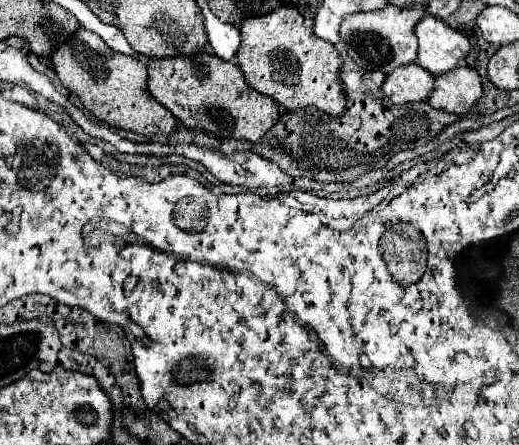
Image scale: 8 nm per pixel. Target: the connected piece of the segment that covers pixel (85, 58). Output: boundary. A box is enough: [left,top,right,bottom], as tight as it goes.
[51,30,177,136]

